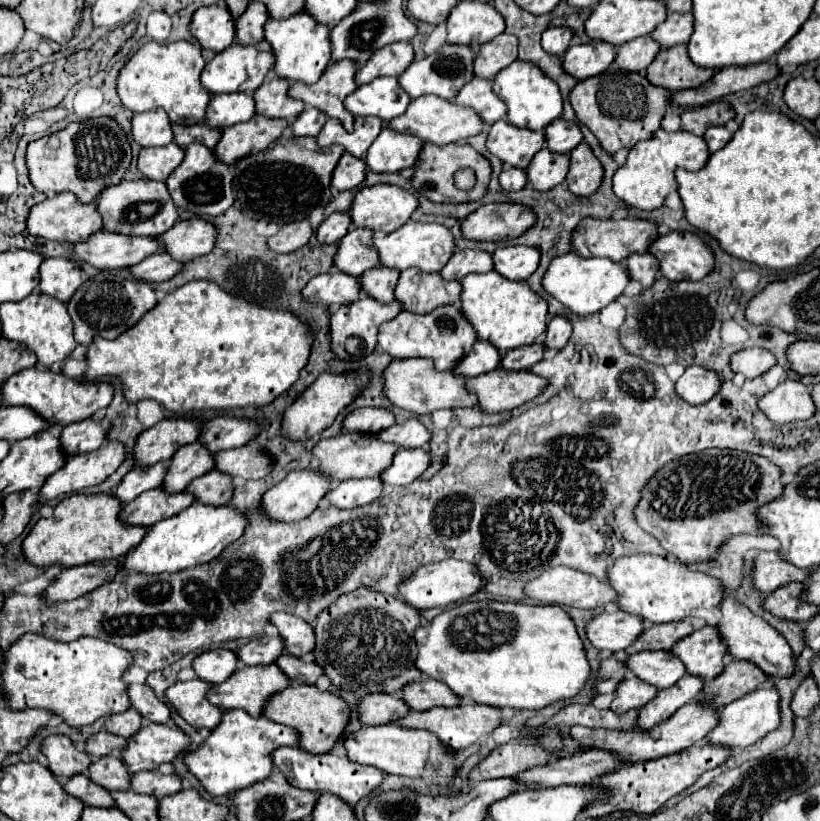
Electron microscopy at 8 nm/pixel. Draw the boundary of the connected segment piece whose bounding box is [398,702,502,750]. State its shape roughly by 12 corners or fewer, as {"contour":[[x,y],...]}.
{"contour":[[486,704],[410,712],[406,728],[434,732],[462,750],[502,724]]}

